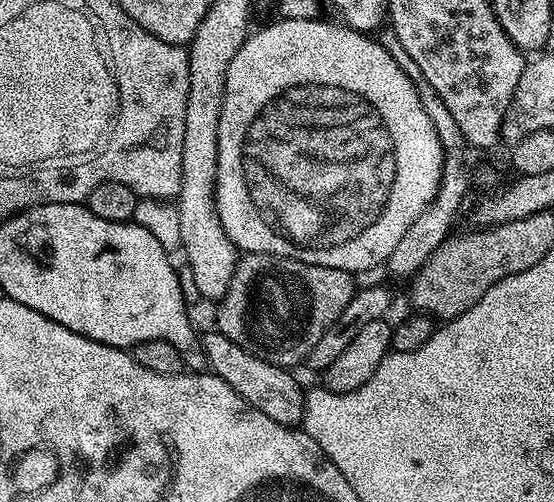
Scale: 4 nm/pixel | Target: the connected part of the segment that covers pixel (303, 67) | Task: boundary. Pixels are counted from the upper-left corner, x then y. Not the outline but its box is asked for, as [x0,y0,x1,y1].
[217,18,447,273]

